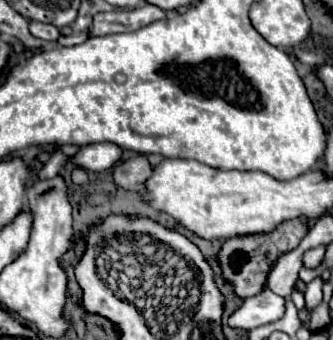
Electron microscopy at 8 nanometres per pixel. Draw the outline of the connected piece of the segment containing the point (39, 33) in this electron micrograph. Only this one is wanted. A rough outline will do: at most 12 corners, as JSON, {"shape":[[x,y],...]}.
{"shape":[[31,21],[29,29],[35,37],[57,41],[59,29],[49,23]]}

